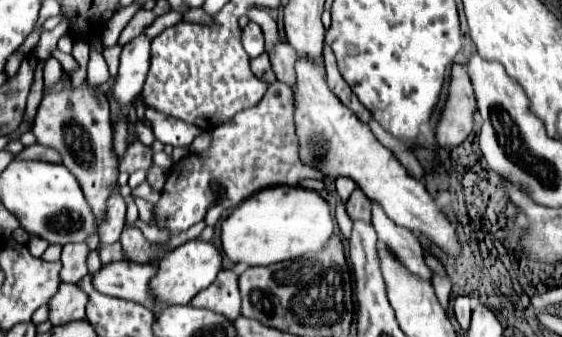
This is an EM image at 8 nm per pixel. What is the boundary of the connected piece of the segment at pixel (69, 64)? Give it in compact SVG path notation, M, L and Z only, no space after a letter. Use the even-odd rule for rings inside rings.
M53 51L53 57L57 57L59 61L61 61L61 65L63 65L63 69L65 71L69 71L69 73L73 73L73 71L77 71L79 69L79 63L73 59L73 55L67 55L67 53L61 53L61 51Z

